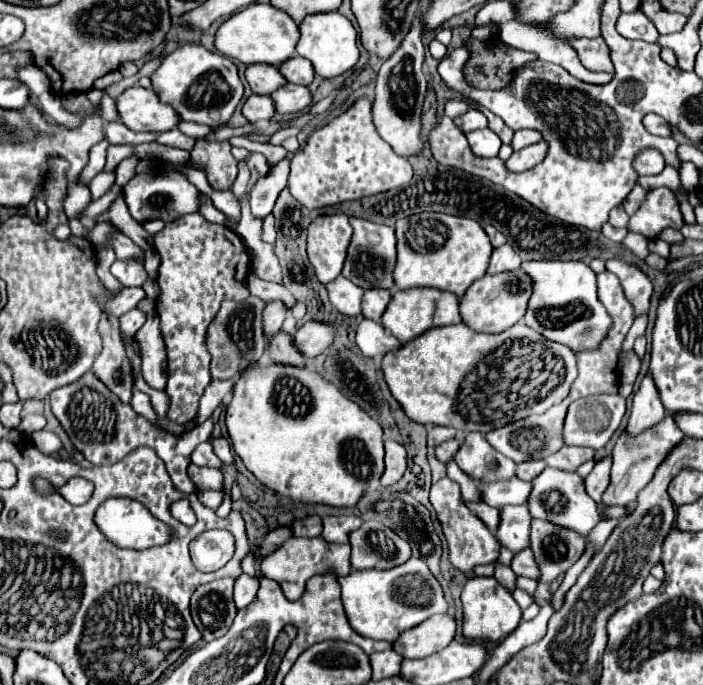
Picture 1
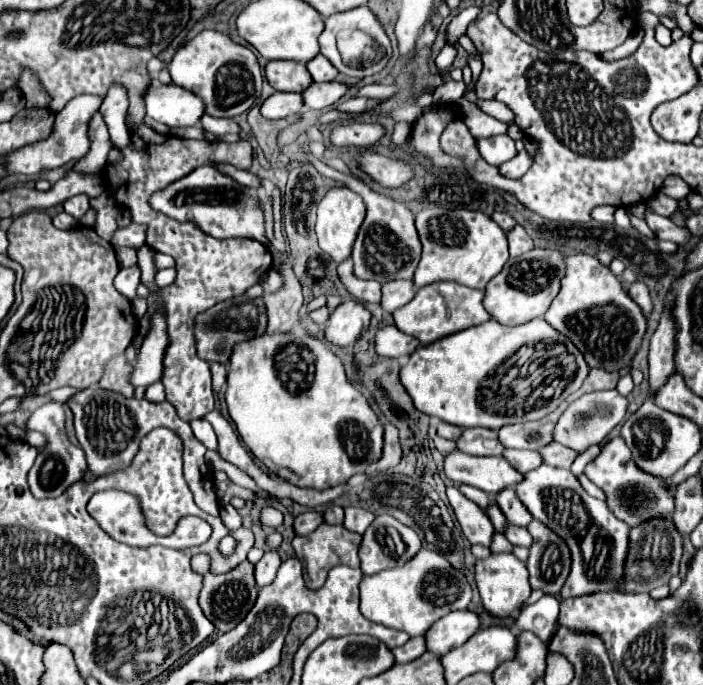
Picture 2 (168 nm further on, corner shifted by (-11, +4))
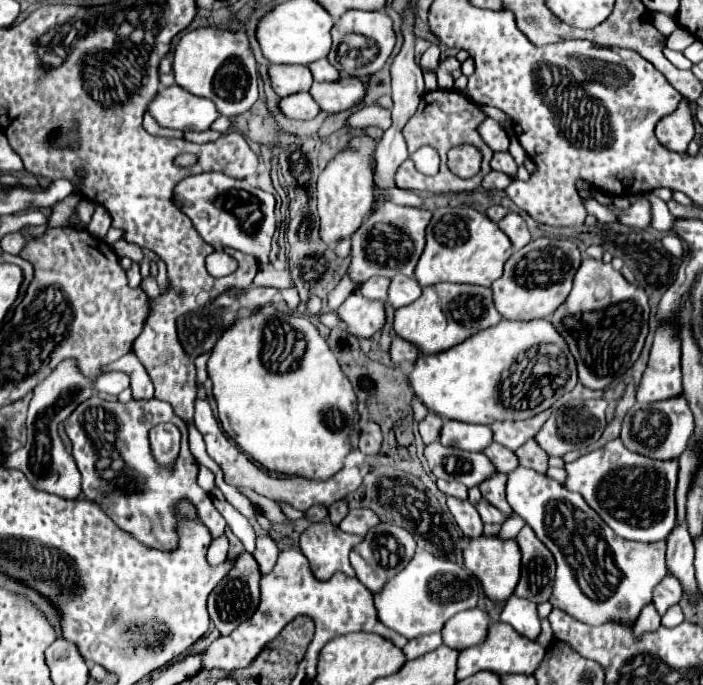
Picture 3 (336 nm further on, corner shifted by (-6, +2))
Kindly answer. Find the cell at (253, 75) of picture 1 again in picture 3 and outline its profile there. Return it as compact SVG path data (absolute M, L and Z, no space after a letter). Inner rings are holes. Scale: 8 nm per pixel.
M271 65L269 75L271 75L273 89L279 97L309 91L313 83L313 75L309 67L303 65Z

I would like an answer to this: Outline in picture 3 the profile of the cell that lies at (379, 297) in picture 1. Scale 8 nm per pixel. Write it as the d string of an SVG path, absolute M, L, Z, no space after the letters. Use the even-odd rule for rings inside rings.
M395 277L391 281L391 287L389 287L389 305L393 305L395 309L399 307L405 307L405 305L411 305L413 301L417 301L421 297L421 285L413 279L413 277Z

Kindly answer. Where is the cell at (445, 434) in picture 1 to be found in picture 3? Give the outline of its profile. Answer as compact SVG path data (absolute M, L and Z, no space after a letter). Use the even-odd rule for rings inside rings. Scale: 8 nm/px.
M427 413L427 417L423 421L419 421L419 433L423 443L427 445L429 441L439 439L439 425L443 425L443 419L437 413Z

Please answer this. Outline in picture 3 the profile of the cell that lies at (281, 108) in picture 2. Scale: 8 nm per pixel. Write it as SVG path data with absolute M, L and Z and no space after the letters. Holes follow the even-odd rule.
M295 93L295 95L283 97L279 107L289 119L313 119L321 111L321 107L311 97L311 93Z

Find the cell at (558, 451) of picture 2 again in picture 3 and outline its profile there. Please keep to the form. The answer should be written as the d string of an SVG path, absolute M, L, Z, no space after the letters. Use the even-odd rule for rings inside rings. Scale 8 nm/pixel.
M531 439L527 441L525 445L521 445L517 451L515 451L517 459L519 459L519 465L523 467L529 467L529 469L535 469L537 473L545 473L547 471L547 453L543 453L543 449Z

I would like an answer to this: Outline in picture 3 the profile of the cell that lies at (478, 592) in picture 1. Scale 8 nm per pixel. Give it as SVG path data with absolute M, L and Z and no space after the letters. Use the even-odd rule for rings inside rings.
M479 535L469 539L469 543L463 549L465 567L481 581L485 595L493 601L505 601L513 595L513 589L519 581L519 569L521 569L521 551L515 539L499 539L497 535Z

